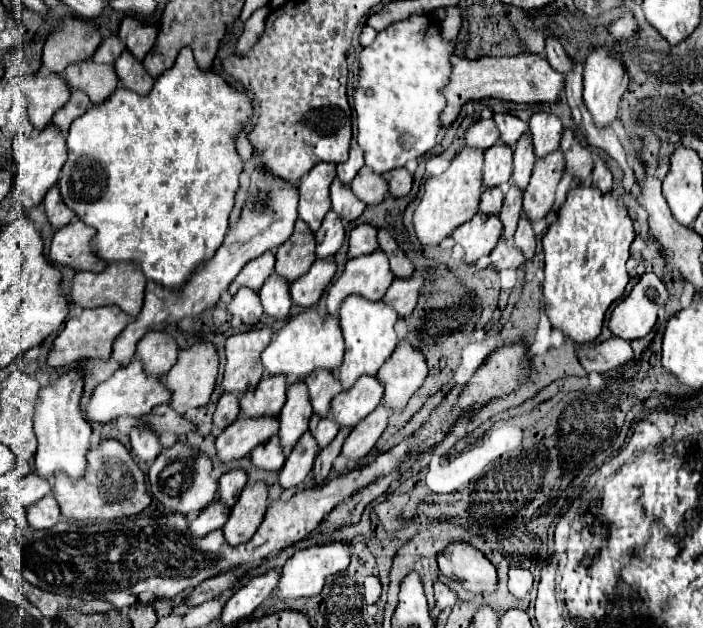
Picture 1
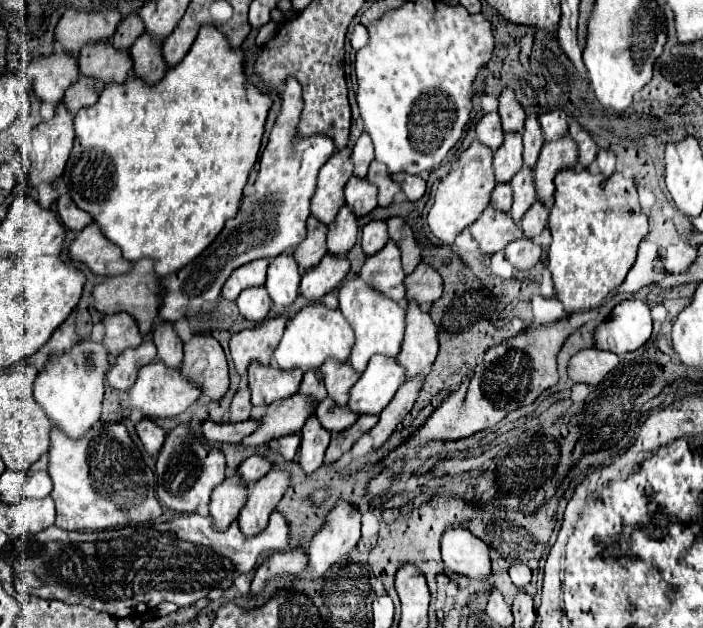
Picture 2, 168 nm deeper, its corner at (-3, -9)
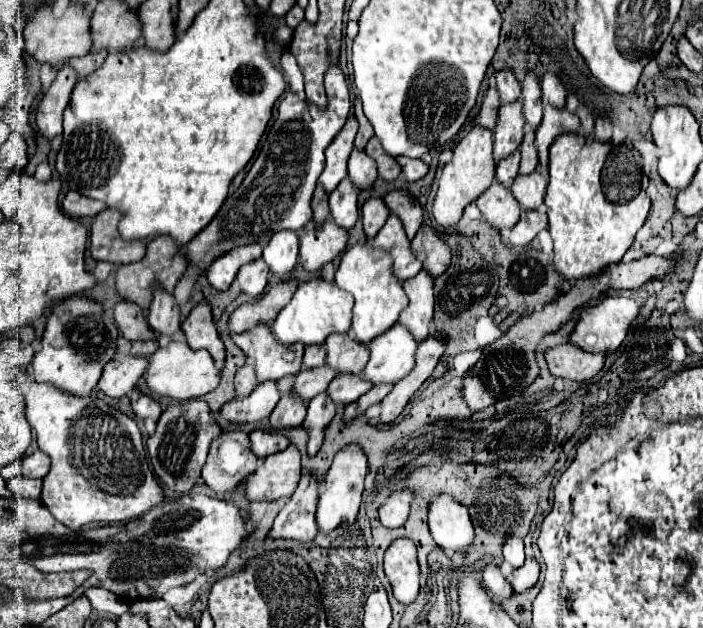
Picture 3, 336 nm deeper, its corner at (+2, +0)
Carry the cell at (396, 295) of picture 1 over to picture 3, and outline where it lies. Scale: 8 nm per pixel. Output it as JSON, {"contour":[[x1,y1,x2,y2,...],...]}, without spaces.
{"contour":[[420,226,416,238,412,240,412,252,422,262,422,268,438,278,450,264,450,248,432,232,430,226]]}

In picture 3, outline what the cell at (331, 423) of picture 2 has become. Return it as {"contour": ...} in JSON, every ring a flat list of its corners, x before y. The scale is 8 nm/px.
{"contour":[[336,376,326,394,330,396,330,400,334,404,342,404,342,406,348,406,352,402,356,402,362,394,366,394,366,390,372,388,368,386,368,382,360,382,360,376]]}

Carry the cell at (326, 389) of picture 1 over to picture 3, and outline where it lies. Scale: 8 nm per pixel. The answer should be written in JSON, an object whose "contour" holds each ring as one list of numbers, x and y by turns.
{"contour":[[330,334,324,348,326,364,338,374,360,374,368,362,368,350,360,342,352,342,350,334]]}

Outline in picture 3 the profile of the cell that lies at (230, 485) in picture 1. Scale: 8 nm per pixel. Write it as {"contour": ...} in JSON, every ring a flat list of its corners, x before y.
{"contour":[[254,430,250,434,250,450,258,458,266,458,270,454,282,452,286,446,288,446,288,438,282,434,270,434,264,430]]}

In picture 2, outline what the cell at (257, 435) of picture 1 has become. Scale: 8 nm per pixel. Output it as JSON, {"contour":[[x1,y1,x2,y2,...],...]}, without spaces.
{"contour":[[295,393,289,399,281,399,277,403,271,403,261,417,261,427,241,441,241,445,259,445,267,443,273,437,283,437,291,433,299,433,305,421,315,413,313,403,305,399,305,395]]}

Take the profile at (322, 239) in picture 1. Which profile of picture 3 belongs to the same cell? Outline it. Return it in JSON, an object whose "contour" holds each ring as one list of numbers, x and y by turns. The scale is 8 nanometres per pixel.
{"contour":[[344,178,340,186,330,194,330,218,344,230,350,230,358,220,358,196,352,190,352,182]]}

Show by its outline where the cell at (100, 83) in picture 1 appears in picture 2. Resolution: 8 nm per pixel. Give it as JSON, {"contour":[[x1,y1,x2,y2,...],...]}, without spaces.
{"contour":[[105,41,105,43,87,43,81,53,79,53,79,69,81,69,81,75,87,75,87,77,95,77,95,79,101,79,103,83,111,83,111,81,117,81,117,83,123,83,131,71,131,65,133,61,129,59,129,51,113,51,113,43,111,41]]}

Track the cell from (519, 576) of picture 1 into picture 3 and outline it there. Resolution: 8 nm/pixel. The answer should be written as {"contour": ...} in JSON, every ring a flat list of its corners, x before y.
{"contour":[[510,536,506,542,504,542,504,560,512,566,512,568,520,568,524,564,524,544,520,538,516,536]]}

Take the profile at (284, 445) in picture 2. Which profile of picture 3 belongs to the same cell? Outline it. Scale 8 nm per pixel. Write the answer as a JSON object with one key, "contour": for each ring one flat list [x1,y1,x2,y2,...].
{"contour":[[284,394,270,414,270,424,274,428,298,428,306,418,306,404]]}

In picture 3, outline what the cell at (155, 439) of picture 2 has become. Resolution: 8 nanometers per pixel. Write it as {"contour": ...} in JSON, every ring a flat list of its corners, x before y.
{"contour":[[138,390,130,396,130,400,132,400,132,410,134,410,134,414,136,414,140,420,148,420,148,418,150,418,150,420,158,422,160,414,162,414,158,402,154,402,152,398,140,394]]}

